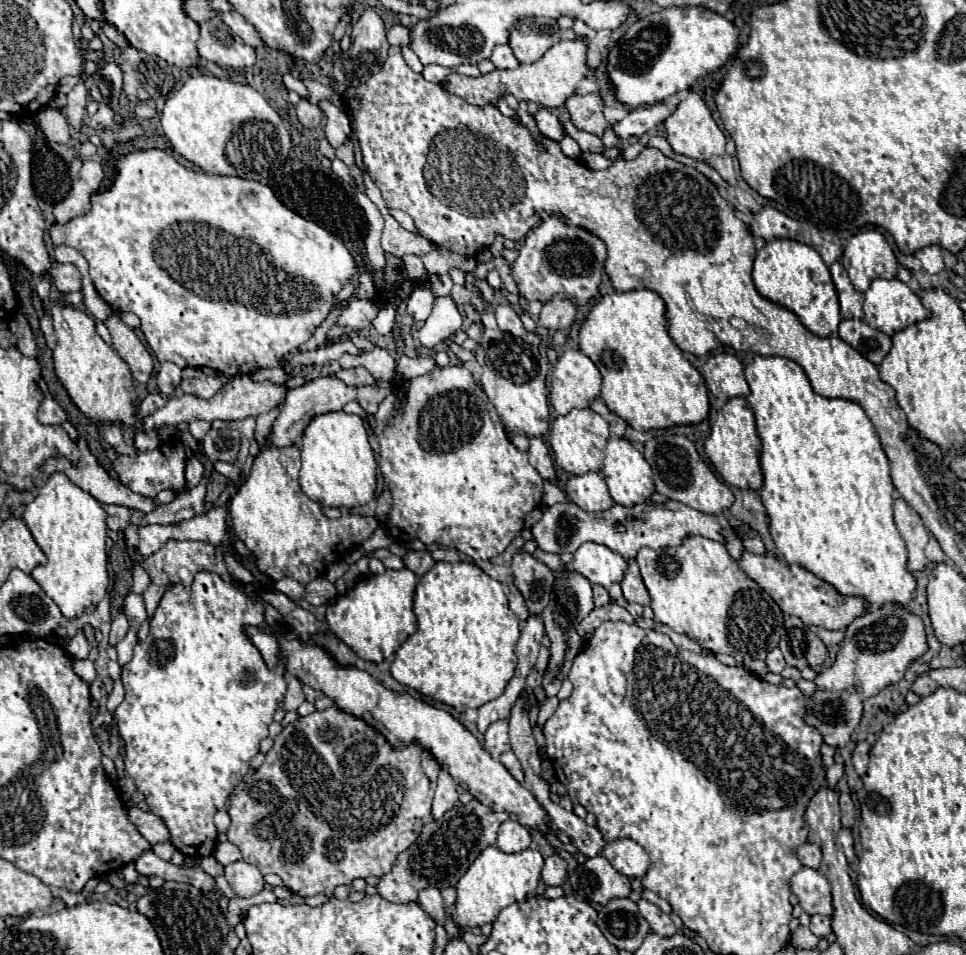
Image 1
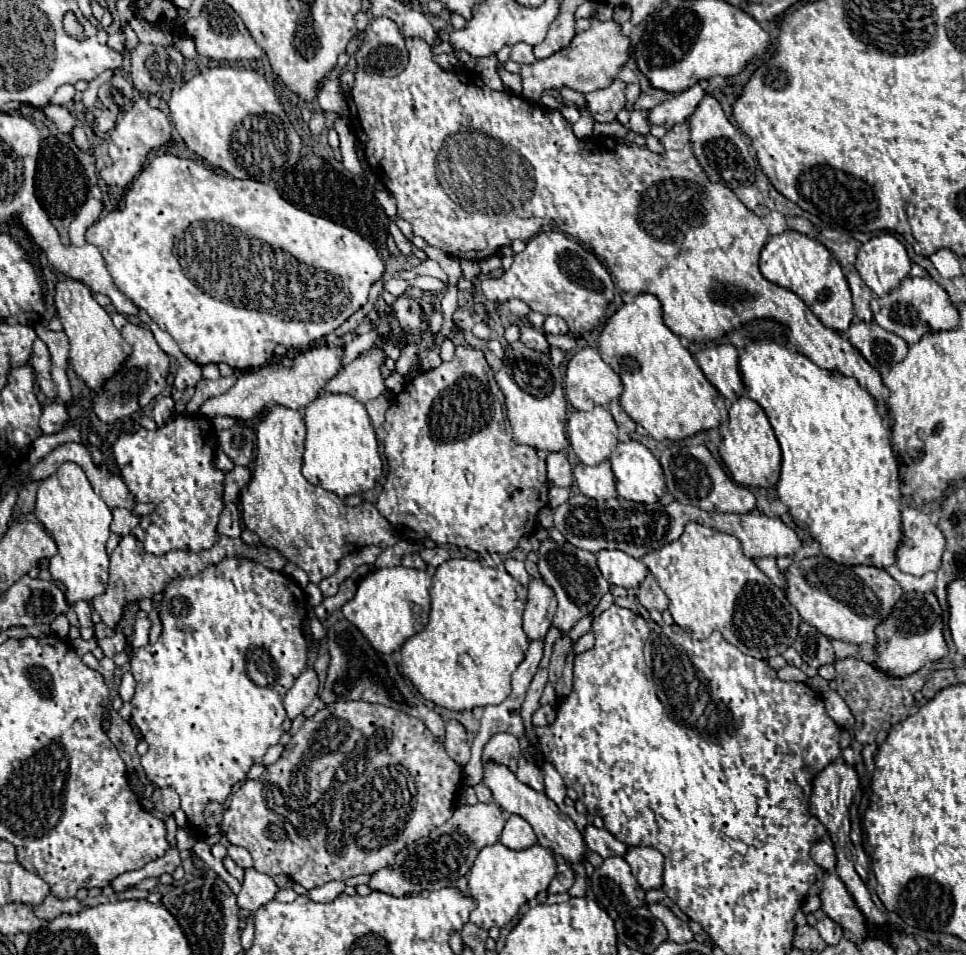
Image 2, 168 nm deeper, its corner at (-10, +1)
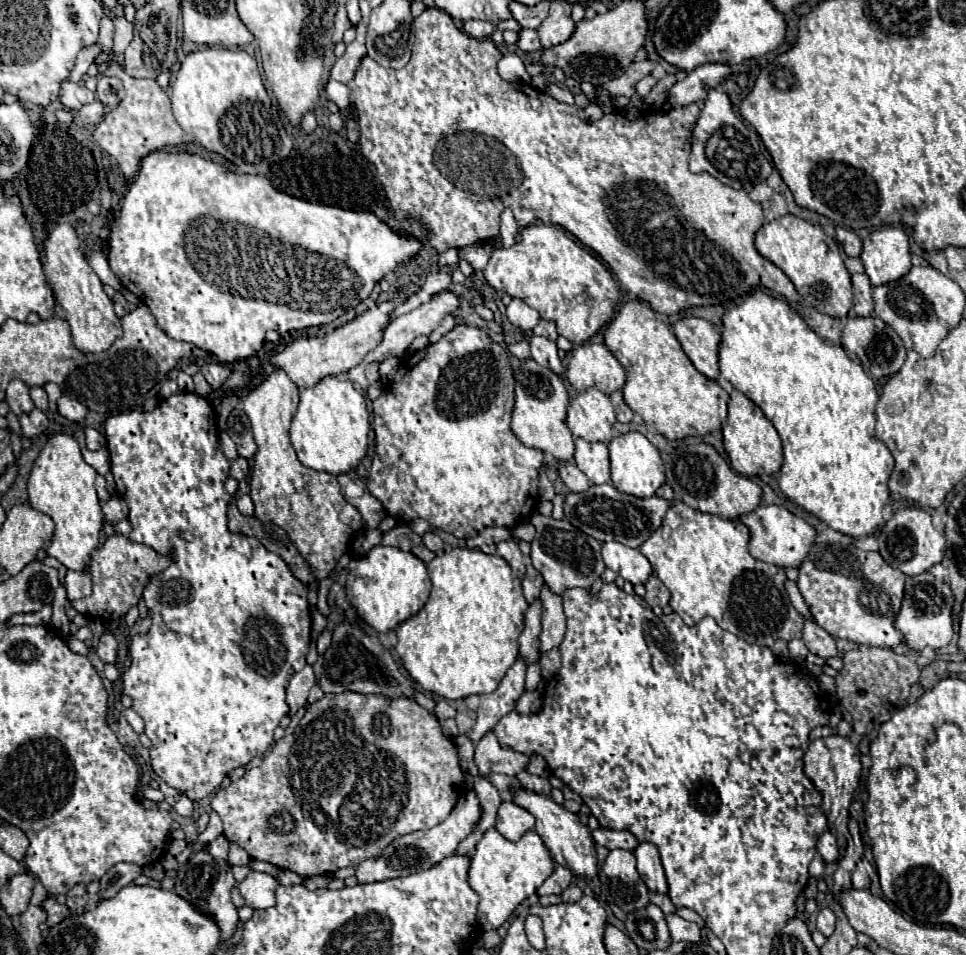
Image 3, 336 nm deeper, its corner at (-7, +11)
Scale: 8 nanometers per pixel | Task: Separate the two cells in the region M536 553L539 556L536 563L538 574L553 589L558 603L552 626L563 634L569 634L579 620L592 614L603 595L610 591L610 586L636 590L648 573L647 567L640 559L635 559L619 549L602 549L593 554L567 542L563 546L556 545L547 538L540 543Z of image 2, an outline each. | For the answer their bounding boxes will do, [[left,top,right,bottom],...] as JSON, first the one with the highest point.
[[536,538,610,634],[595,549,648,590]]

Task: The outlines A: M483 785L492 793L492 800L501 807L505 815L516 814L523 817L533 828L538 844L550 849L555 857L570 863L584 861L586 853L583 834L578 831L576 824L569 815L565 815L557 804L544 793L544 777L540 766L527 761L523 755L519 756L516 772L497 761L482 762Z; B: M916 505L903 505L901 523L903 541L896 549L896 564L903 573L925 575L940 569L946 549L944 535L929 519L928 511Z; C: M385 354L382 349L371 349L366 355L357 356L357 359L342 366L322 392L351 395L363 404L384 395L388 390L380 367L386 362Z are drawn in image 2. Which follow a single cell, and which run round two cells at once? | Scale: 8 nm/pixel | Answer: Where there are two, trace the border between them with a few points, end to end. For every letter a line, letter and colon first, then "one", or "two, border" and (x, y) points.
A: two, border (515, 772), (514, 774), (524, 784), (528, 784), (532, 788), (543, 792)
B: one
C: one

